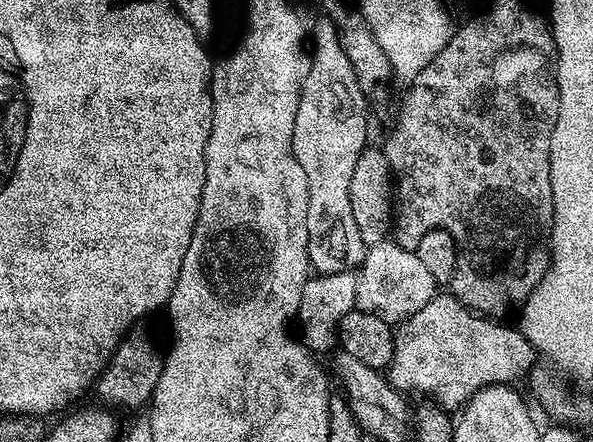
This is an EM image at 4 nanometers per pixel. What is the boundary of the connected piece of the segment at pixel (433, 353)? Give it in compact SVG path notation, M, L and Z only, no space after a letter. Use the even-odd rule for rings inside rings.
M438 293L429 304L424 305L418 313L414 313L409 319L403 320L403 322L395 328L396 344L394 345L394 353L392 354L392 362L389 363L386 368L386 378L388 382L401 393L413 391L416 395L429 395L429 397L432 398L429 400L441 409L449 409L448 407L456 407L455 409L463 408L464 404L471 399L472 395L478 393L483 387L519 384L519 379L524 379L531 373L532 366L538 362L538 356L536 350L530 345L530 341L526 341L524 334L515 326L507 327L506 324L507 322L497 321L491 317L485 317L476 314L474 311L469 311L468 308L456 300L455 294L448 293L448 295L444 295L444 293Z

